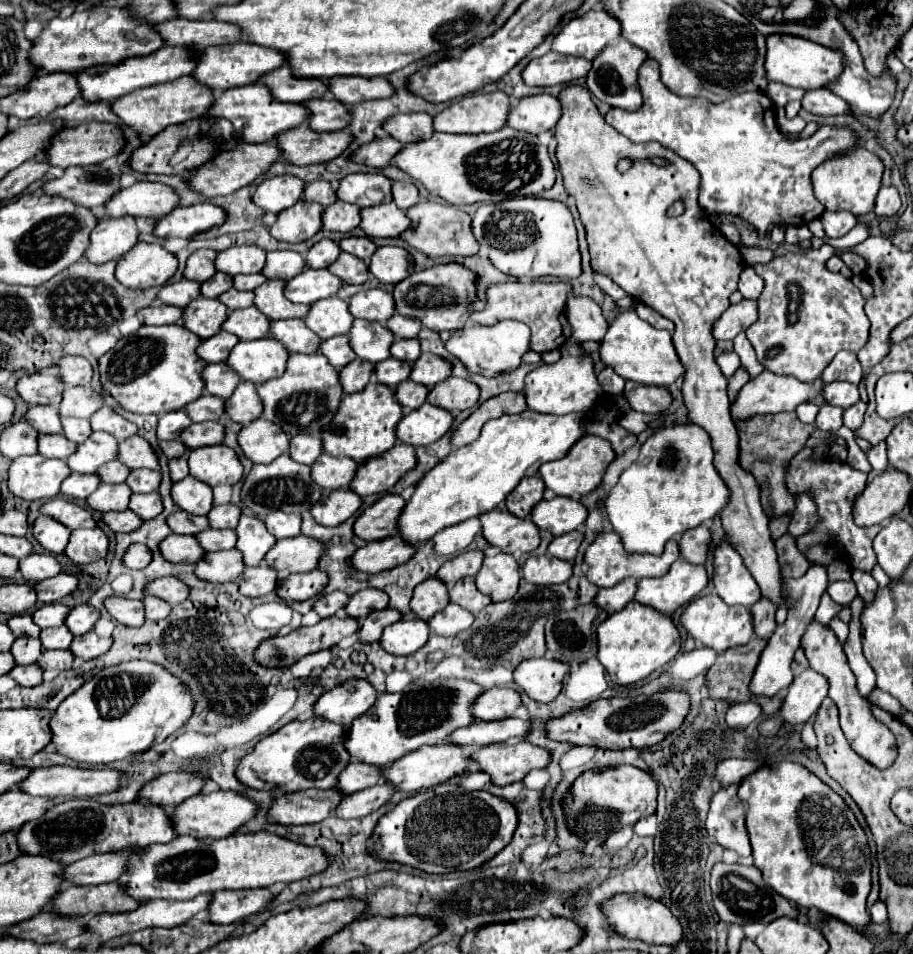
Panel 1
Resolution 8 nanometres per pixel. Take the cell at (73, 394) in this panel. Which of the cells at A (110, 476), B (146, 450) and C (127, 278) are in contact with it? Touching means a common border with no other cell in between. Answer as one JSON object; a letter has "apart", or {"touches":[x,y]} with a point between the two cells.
{"A":"apart","B":"apart","C":"apart"}

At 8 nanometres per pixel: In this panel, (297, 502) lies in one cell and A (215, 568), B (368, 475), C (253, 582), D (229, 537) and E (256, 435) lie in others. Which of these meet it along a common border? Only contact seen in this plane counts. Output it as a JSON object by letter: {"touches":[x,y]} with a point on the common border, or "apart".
{"A":"apart","B":"apart","C":"apart","D":"apart","E":{"touches":[270,461]}}

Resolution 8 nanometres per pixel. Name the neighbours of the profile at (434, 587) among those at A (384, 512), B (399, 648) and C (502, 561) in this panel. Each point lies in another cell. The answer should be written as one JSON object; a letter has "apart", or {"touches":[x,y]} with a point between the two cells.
{"A":"apart","B":{"touches":[421,619]},"C":"apart"}

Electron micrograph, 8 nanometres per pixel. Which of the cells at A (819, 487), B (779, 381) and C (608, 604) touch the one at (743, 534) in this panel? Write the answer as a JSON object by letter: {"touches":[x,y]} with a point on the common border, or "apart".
{"A":"apart","B":{"touches":[730,413]},"C":"apart"}

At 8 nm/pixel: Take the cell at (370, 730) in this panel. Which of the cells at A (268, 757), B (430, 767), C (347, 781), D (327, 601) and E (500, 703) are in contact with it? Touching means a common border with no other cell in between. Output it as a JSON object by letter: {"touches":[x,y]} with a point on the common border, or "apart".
{"A":{"touches":[345,746]},"B":{"touches":[412,751]},"C":{"touches":[366,763]},"D":"apart","E":{"touches":[471,705]}}

